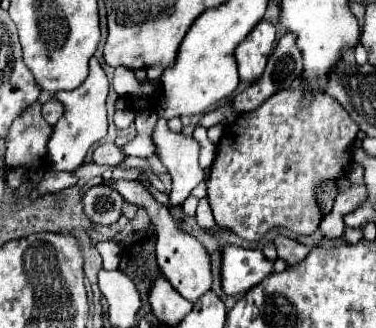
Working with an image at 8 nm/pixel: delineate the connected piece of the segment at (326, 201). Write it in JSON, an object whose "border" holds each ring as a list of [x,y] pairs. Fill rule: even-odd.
{"border":[[[328,180],[326,184],[318,186],[316,196],[318,196],[318,206],[322,208],[322,214],[324,214],[324,216],[326,216],[326,214],[330,214],[332,206],[334,206],[334,200],[336,200],[336,196],[338,196],[338,190],[336,190],[334,182],[332,182],[332,180]]]}

